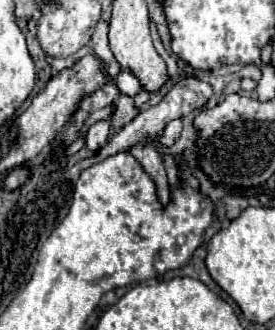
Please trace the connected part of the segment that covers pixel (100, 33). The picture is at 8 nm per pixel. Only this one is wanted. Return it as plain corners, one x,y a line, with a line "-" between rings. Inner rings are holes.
99,22
97,28
95,28
95,34
91,36
91,42
89,46
95,50
95,54
107,64
107,72
113,76
113,74
119,74
121,72
121,66
117,66
117,60
113,58
113,52
109,50
109,40
107,40
107,22

